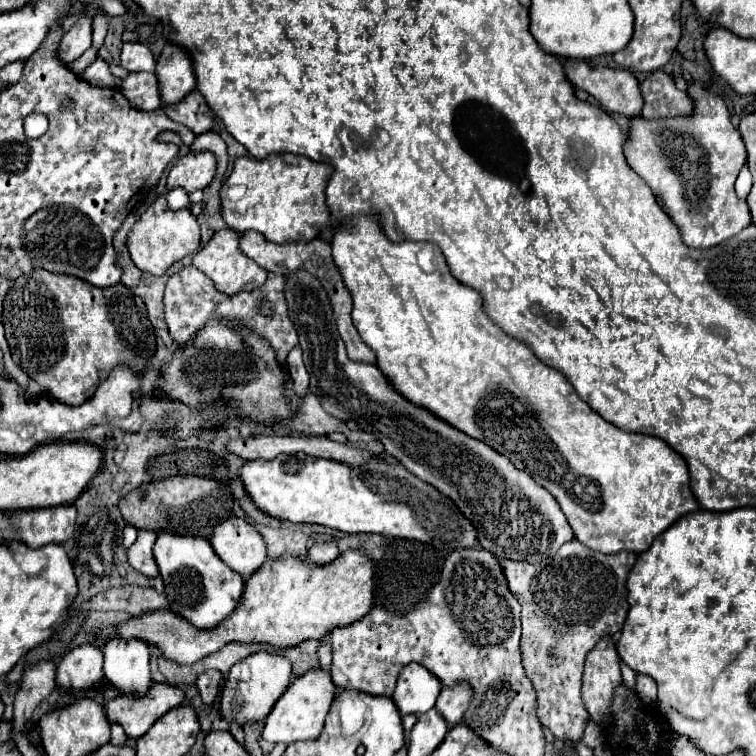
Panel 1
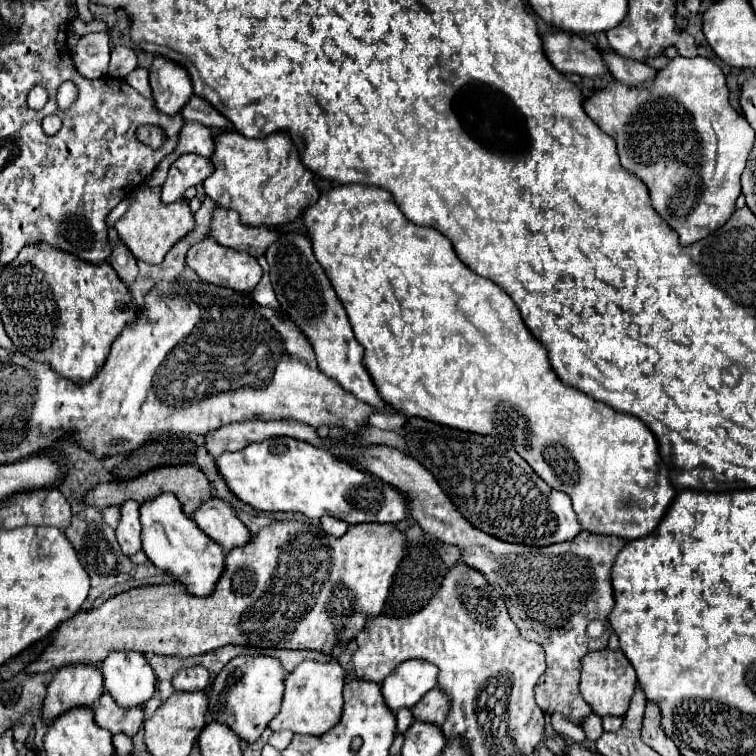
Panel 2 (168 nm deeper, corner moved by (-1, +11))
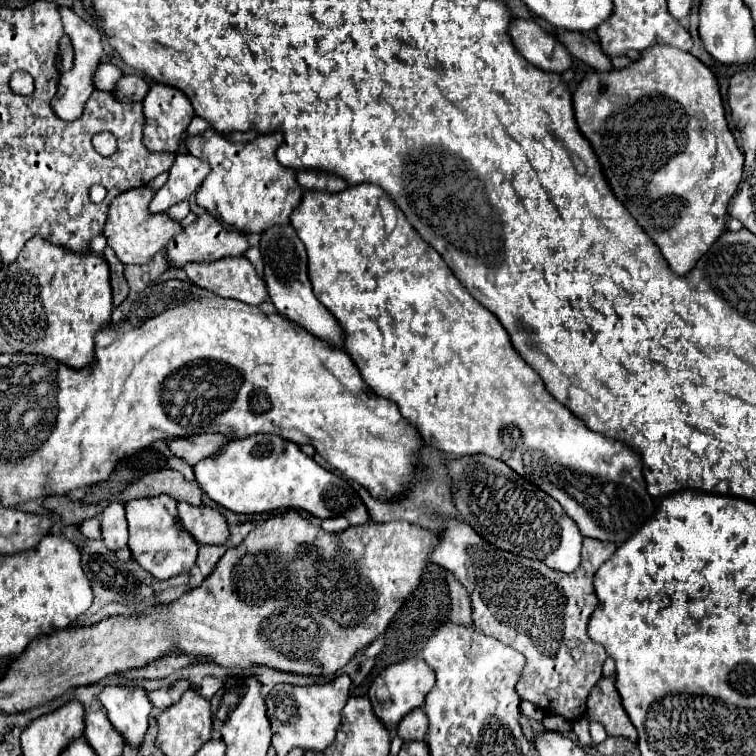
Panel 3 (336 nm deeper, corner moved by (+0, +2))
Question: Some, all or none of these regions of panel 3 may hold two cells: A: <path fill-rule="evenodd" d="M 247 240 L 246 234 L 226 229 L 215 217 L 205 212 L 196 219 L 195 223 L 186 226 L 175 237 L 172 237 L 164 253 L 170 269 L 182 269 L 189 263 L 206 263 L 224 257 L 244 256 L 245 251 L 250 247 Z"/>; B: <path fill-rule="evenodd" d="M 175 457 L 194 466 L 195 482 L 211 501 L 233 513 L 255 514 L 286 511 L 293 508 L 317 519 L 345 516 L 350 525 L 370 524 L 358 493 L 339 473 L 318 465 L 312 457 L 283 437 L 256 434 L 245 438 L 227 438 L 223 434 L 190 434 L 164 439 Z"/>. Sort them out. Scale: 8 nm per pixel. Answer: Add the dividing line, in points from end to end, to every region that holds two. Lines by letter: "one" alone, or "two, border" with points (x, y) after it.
A: one
B: two, border (228, 438), (216, 452), (210, 456), (203, 457), (194, 466)

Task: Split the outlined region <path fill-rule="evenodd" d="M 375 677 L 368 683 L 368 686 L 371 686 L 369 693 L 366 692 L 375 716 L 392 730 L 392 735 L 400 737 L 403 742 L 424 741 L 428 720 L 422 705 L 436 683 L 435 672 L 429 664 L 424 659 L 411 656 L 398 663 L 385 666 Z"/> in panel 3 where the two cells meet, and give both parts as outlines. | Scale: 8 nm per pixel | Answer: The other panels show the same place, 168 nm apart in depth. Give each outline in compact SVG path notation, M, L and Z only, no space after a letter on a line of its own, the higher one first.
M411 656L404 660L385 666L379 675L368 683L369 693L366 695L371 702L372 711L389 729L399 724L403 717L407 716L412 709L422 708L427 695L436 683L435 672L424 659Z
M415 708L392 729L392 735L400 737L403 742L424 741L427 728L428 720L424 709Z

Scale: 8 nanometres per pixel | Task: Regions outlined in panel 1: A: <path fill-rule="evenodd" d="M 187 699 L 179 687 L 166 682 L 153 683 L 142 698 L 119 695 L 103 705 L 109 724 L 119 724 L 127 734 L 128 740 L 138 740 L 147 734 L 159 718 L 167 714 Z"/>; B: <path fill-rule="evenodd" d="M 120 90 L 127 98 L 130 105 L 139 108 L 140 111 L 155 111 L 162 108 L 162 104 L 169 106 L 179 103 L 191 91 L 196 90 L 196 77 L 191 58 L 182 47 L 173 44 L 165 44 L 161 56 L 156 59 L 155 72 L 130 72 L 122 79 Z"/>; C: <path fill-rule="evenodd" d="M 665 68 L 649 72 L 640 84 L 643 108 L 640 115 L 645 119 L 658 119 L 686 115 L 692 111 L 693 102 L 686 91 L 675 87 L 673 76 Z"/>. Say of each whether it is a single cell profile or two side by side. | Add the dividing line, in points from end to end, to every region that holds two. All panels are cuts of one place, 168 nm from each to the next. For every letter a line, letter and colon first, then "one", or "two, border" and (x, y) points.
A: one
B: two, border (154, 72), (158, 88), (162, 103)
C: one

